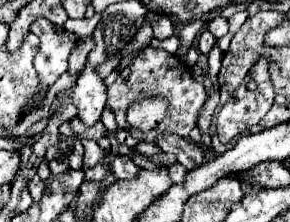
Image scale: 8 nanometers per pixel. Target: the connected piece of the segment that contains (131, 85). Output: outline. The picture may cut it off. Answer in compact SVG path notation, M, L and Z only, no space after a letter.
M146 48L140 54L136 54L136 58L120 72L118 80L112 86L108 86L108 108L116 114L118 128L128 130L124 112L126 112L128 104L132 104L132 100L138 98L138 94L144 94L146 90L152 90L158 96L168 96L170 110L168 110L168 116L160 122L160 126L152 130L152 136L146 136L140 132L136 132L136 136L142 140L148 140L148 142L156 142L156 138L162 134L178 134L182 138L188 138L190 130L196 126L198 110L206 102L206 90L202 84L194 82L190 68L176 54L170 54L160 48Z

